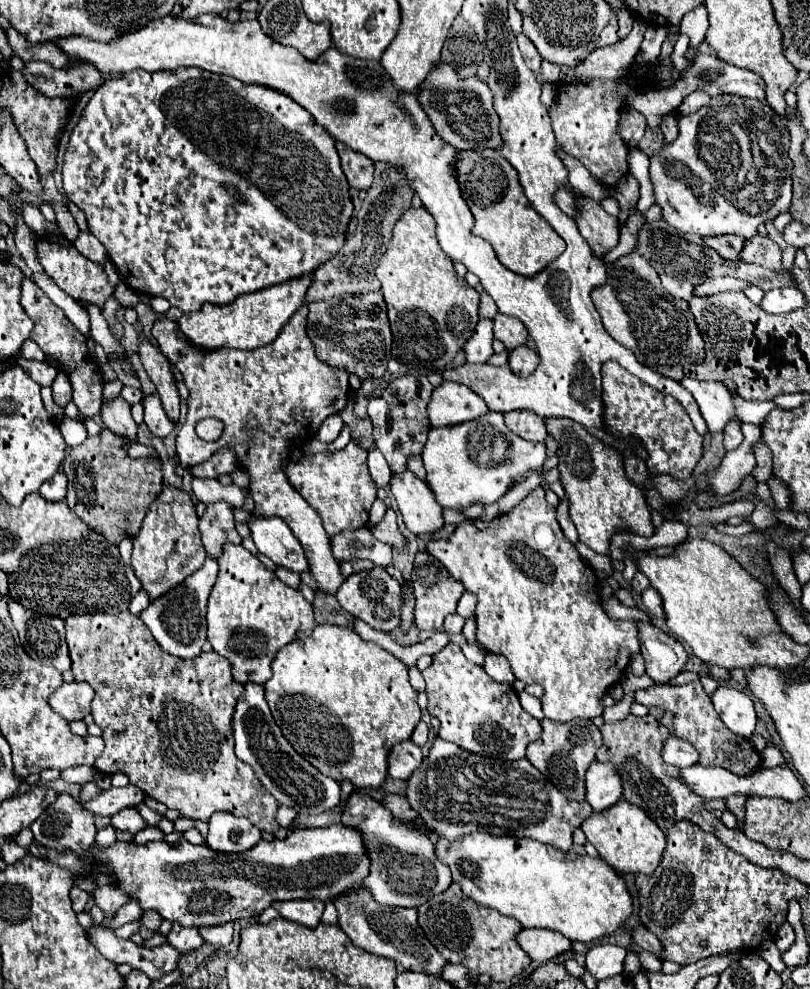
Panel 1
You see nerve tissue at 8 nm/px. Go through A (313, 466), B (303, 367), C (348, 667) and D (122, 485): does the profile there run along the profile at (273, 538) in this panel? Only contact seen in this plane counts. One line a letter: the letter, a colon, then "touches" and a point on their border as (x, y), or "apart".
A: apart
B: touches (292, 533)
C: apart
D: apart

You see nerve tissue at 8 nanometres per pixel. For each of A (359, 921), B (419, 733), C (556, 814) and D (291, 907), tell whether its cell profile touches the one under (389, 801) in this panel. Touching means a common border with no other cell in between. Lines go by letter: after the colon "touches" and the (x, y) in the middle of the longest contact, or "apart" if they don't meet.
A: apart
B: apart
C: touches (412, 807)
D: apart

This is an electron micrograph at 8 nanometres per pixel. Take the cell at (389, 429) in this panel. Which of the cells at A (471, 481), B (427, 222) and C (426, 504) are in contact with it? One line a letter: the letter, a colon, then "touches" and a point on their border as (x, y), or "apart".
A: touches (426, 441)
B: touches (405, 373)
C: touches (399, 473)

